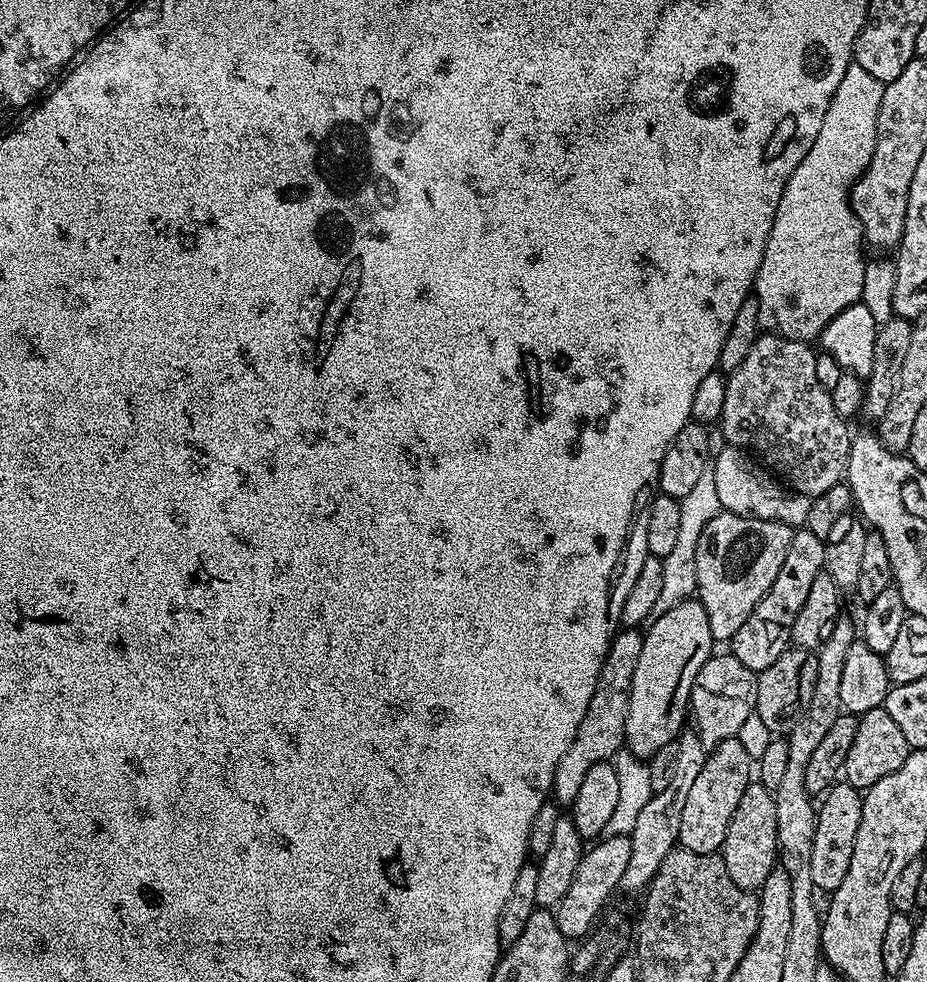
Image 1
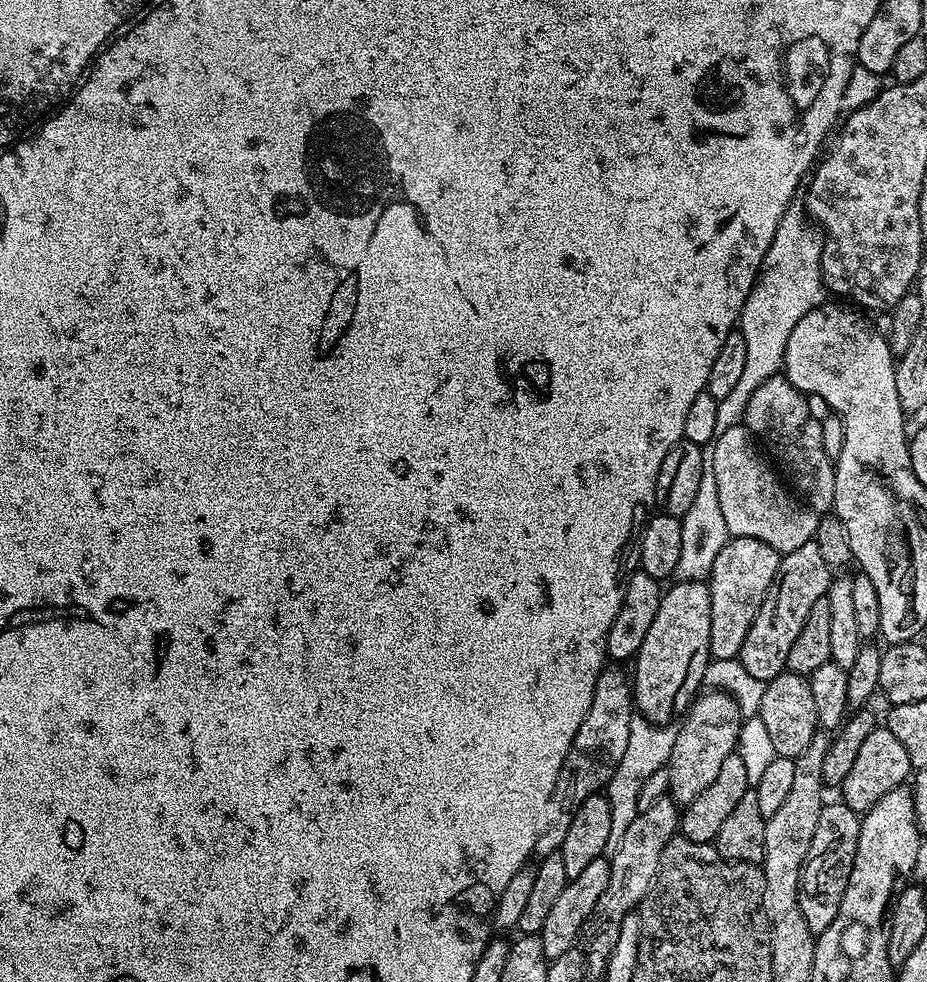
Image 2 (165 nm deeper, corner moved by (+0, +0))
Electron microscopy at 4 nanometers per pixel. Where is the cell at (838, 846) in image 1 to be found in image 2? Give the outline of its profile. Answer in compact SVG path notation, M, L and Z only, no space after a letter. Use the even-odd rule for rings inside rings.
M843 802L825 803L818 814L818 826L814 826L814 842L810 842L808 859L800 876L798 906L802 906L802 918L814 934L822 933L834 918L838 918L838 906L842 906L842 894L846 894L846 882L850 882L850 870L854 866L854 854L858 850L861 813L855 812Z

